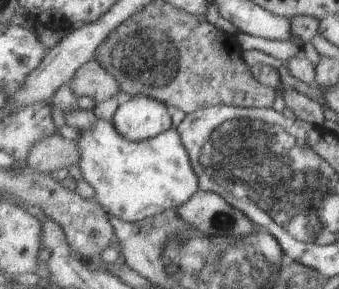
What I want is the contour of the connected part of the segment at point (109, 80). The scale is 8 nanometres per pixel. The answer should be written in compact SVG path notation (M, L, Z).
M95 60L84 64L69 86L75 96L90 96L99 102L115 97L123 99L124 94L118 78Z

